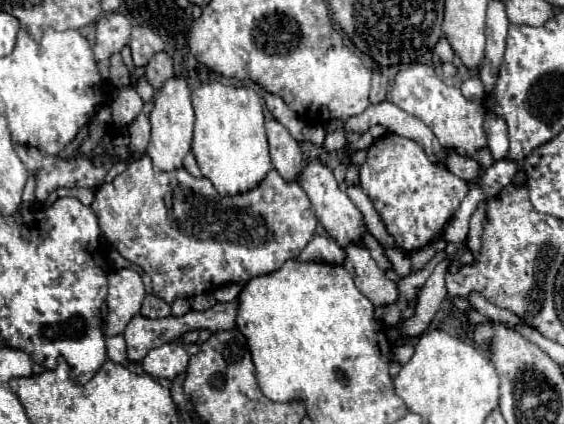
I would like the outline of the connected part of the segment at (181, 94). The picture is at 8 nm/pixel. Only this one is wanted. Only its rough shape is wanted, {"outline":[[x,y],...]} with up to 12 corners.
{"outline":[[171,77],[155,93],[147,155],[183,167],[193,141],[191,91]]}

